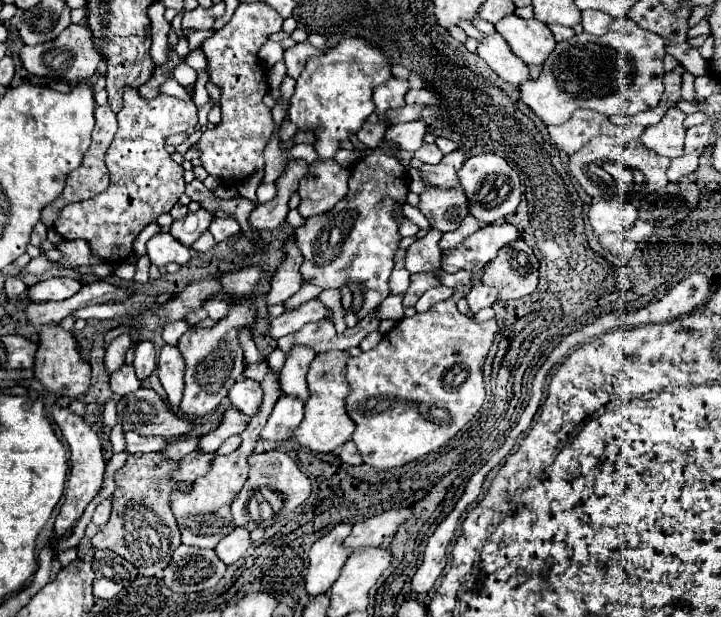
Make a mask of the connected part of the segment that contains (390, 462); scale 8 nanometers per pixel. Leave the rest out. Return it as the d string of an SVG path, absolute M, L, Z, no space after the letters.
M448 298L436 302L436 306L424 314L414 314L412 318L400 320L398 326L388 332L376 348L362 352L356 358L348 358L346 380L350 392L344 404L348 416L356 424L352 442L356 444L362 460L378 470L404 466L420 456L436 452L458 430L462 430L484 402L482 368L496 330L498 326L494 318L476 322L472 316L466 316L456 308L454 298Z

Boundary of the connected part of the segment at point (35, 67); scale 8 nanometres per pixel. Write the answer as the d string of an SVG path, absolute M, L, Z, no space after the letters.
M70 24L58 38L38 44L38 46L24 46L20 50L20 60L24 68L34 76L48 76L52 80L64 80L68 84L78 84L78 80L90 78L98 62L102 60L102 54L92 42L92 30L88 24Z

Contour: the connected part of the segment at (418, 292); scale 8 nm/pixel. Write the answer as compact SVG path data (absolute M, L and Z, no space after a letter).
M410 274L410 286L408 290L404 292L404 300L402 300L402 306L408 308L408 306L414 306L418 302L418 298L432 286L440 284L438 278L434 274Z

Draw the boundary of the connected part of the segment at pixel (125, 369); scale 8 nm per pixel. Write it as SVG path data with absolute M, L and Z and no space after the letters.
M132 364L120 366L118 372L114 372L112 378L110 378L110 386L112 386L112 392L118 394L118 396L126 396L126 394L138 390L140 380L134 374L134 366Z

